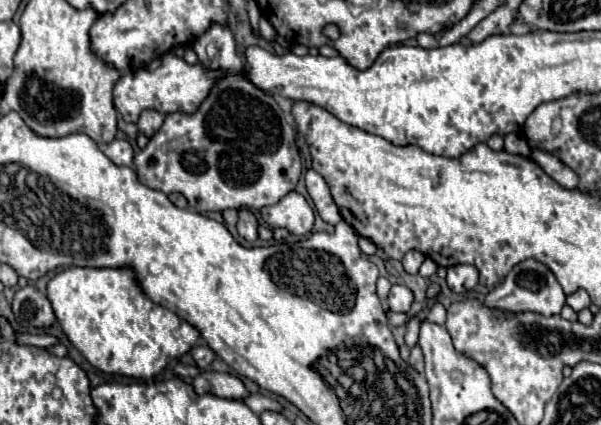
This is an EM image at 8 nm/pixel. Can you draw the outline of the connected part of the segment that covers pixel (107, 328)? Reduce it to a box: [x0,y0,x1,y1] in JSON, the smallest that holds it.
[47,266,199,380]

